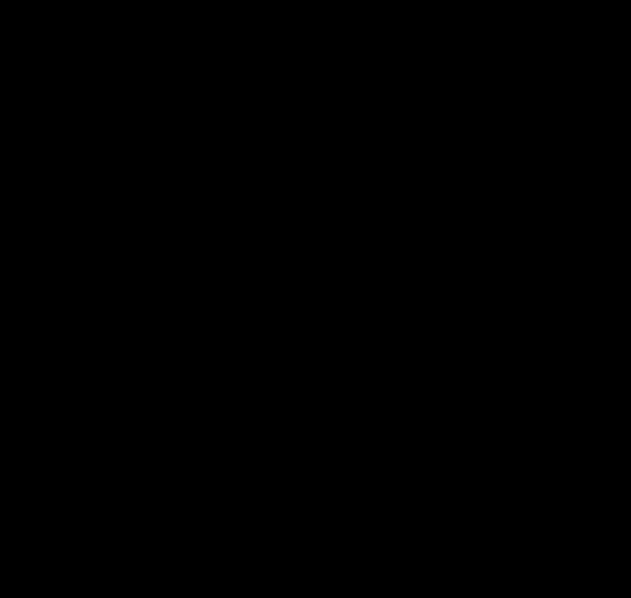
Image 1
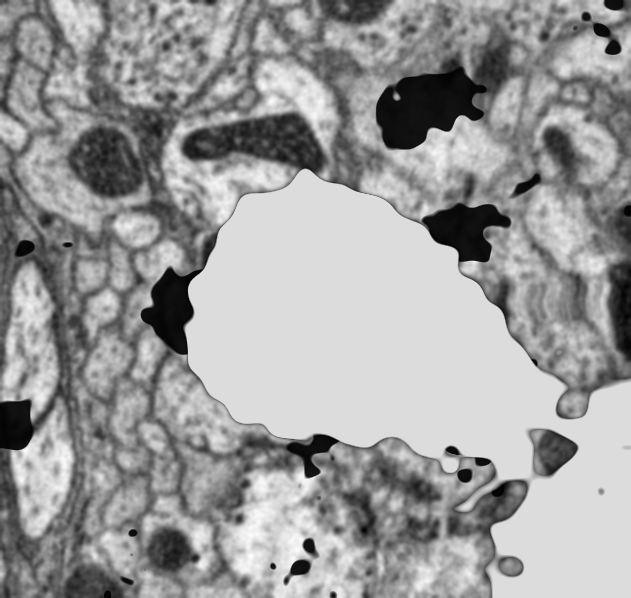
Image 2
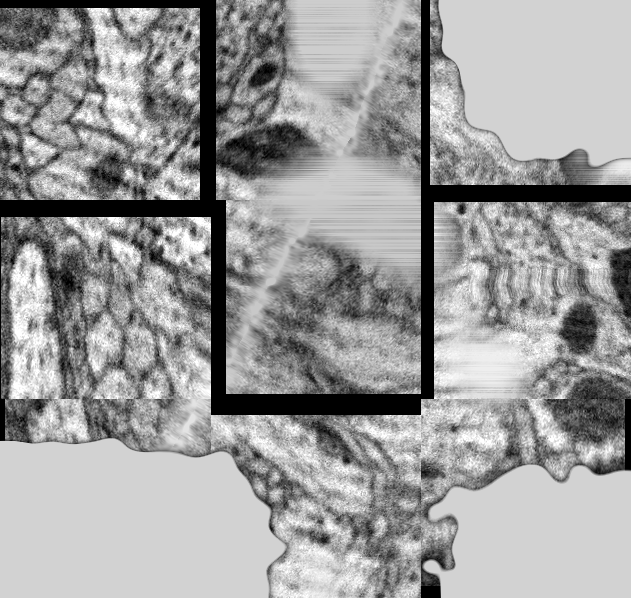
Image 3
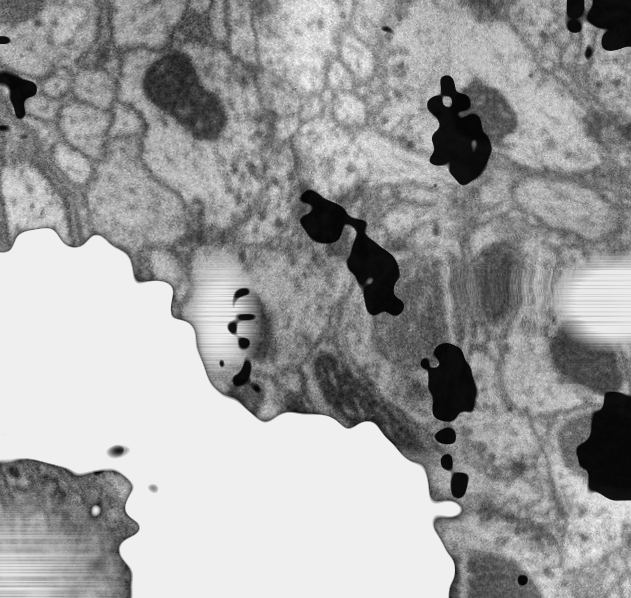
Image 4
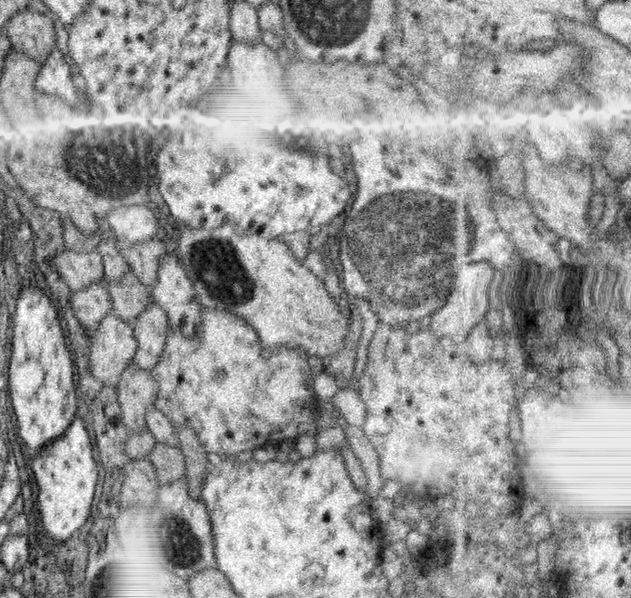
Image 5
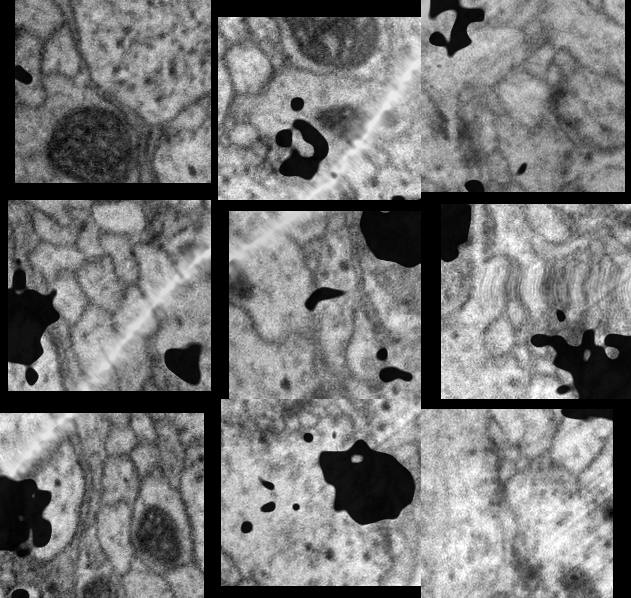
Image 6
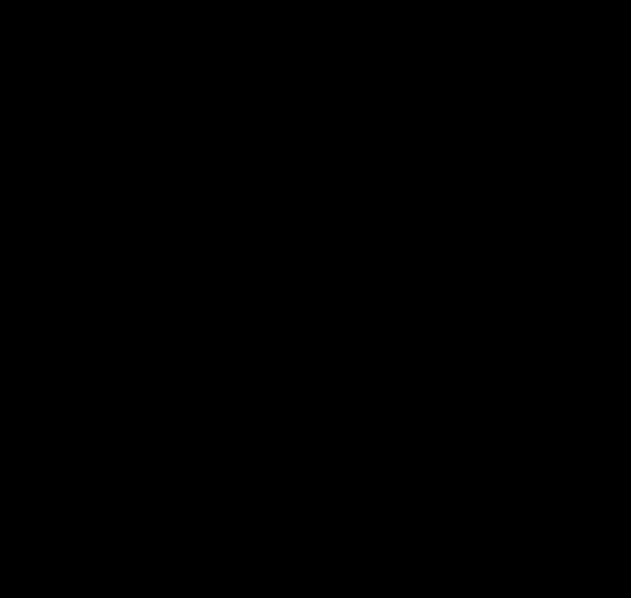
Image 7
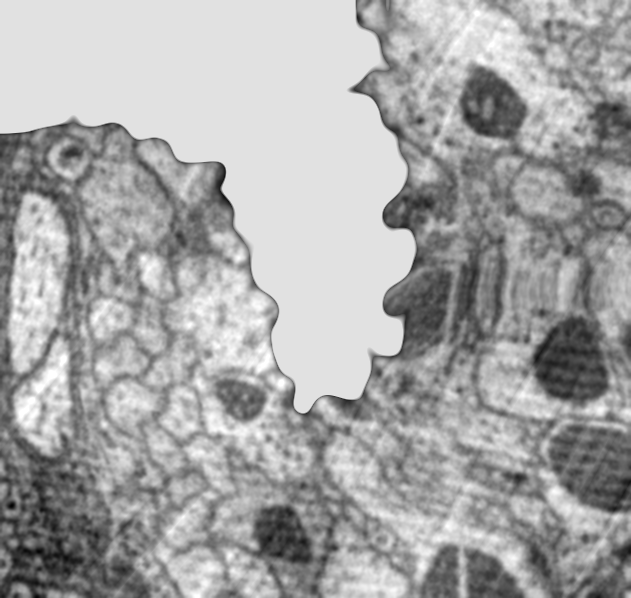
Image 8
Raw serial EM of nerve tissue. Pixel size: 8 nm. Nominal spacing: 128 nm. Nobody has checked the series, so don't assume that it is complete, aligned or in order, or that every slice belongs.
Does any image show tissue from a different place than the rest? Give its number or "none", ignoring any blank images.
none

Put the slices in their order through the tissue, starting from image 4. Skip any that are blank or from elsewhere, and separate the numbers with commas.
4, 8, 3, 2, 5, 6

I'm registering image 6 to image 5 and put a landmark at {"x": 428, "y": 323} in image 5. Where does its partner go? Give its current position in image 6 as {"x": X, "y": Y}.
{"x": 445, "y": 319}

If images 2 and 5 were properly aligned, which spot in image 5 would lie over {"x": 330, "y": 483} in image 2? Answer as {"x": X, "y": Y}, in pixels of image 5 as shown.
{"x": 340, "y": 490}

